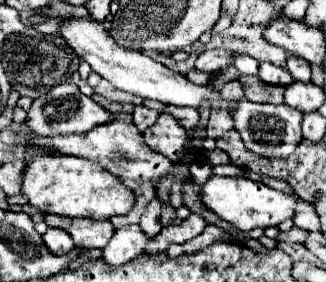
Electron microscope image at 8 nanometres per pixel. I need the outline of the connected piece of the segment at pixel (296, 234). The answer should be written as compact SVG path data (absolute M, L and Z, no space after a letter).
M292 227L290 231L282 231L276 241L280 243L302 243L302 239L305 239L308 236L309 231L302 231L302 229L296 229Z

